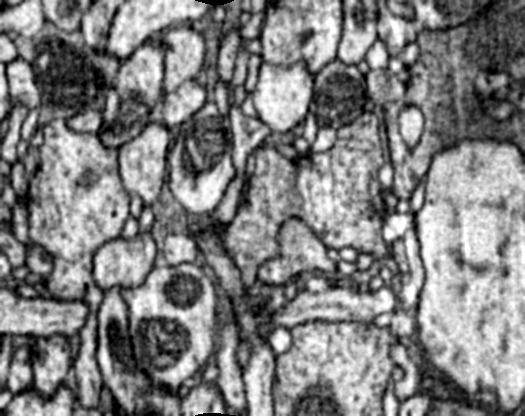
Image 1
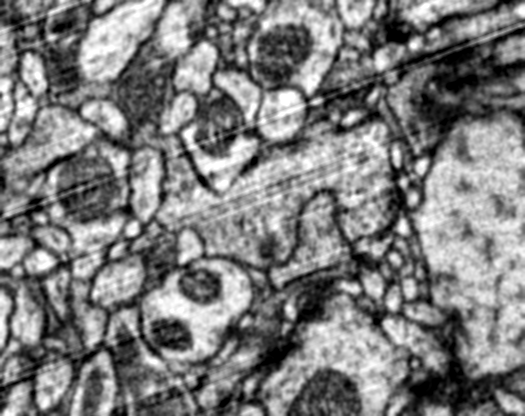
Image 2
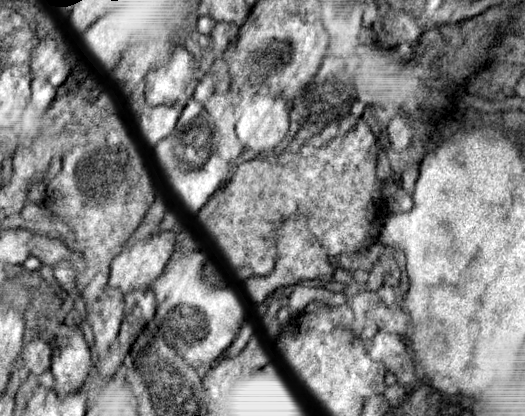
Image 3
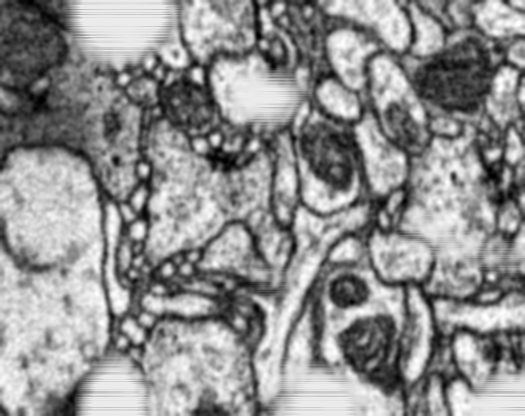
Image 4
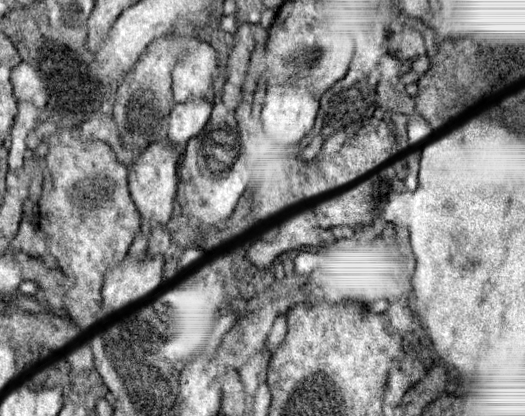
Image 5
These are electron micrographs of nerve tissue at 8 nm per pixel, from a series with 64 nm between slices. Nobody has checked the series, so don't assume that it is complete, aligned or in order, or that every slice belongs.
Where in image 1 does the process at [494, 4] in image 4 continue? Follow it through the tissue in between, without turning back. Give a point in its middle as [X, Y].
[27, 20]

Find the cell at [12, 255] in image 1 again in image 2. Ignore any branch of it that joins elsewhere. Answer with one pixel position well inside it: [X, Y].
[40, 263]

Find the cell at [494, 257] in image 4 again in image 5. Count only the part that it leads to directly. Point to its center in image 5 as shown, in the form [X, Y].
[56, 284]

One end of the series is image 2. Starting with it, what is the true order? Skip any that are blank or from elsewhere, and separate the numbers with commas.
2, 3, 5, 1, 4

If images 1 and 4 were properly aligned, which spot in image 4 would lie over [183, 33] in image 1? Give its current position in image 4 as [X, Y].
[341, 33]

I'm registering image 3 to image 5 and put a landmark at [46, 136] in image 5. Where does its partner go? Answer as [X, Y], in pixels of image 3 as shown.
[57, 116]

